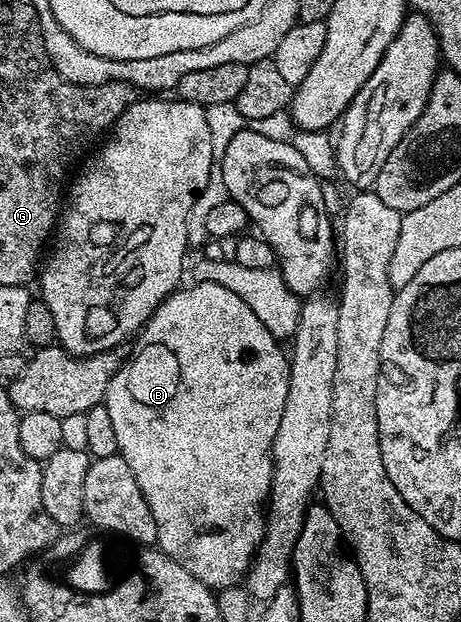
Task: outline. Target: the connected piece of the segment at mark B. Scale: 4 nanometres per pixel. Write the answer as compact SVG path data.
M199 281L194 283L186 289L180 287L174 293L170 293L166 299L159 302L159 306L153 311L151 318L147 320L147 324L143 326L141 332L138 334L139 346L134 350L130 350L129 356L124 361L122 367L113 375L113 379L107 388L107 395L105 404L109 411L109 420L113 423L113 435L117 435L117 447L119 448L118 456L125 459L125 463L129 463L129 471L133 471L133 479L137 479L137 487L141 487L141 491L145 495L145 499L149 503L149 511L155 520L157 527L157 545L158 548L167 557L173 558L177 563L181 563L181 567L185 567L185 571L189 571L197 578L198 581L204 581L208 587L215 591L222 591L228 587L234 586L235 581L244 576L245 570L250 566L257 548L254 540L247 541L247 532L250 529L258 530L261 525L261 506L264 504L265 498L271 491L271 448L273 441L277 435L277 427L281 427L281 411L285 411L285 399L289 395L289 375L291 374L291 367L289 364L288 354L284 347L276 337L273 336L269 327L265 327L265 323L261 323L261 319L257 319L257 315L253 315L253 311L249 311L249 307L245 303L241 303L241 299L237 299L237 295L233 295L233 291L228 291L225 287L217 287L217 283L209 283L208 281Z

